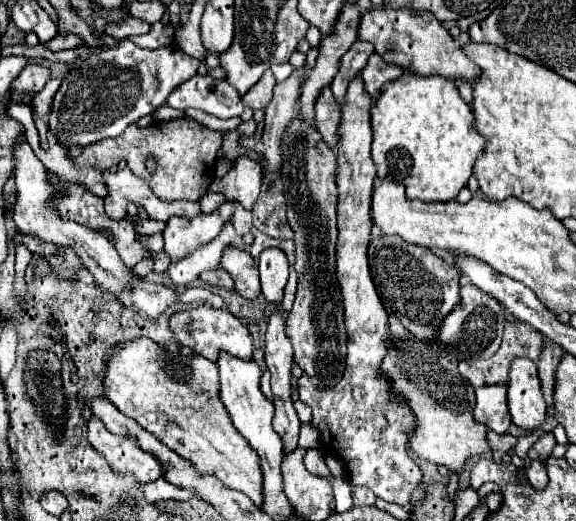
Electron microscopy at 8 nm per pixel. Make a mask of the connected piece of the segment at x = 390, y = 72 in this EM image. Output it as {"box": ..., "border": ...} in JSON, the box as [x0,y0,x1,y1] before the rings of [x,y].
{"box":[361,53,403,97],"border":[[[373,53],[373,55],[369,57],[365,69],[361,71],[361,79],[363,79],[363,83],[365,83],[365,91],[367,91],[371,97],[379,95],[379,91],[381,91],[381,87],[383,87],[385,83],[389,83],[389,81],[393,81],[393,79],[397,79],[397,77],[401,77],[401,75],[403,75],[403,69],[401,69],[399,65],[385,63],[385,61],[381,59],[381,55],[377,55],[377,53]]]}

